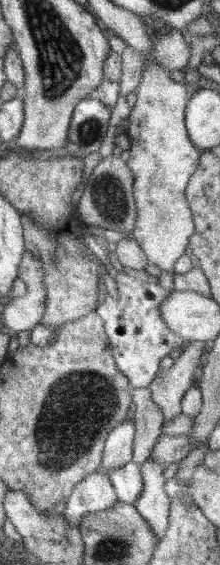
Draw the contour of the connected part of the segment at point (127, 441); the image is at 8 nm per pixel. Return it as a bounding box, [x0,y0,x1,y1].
[99,420,136,474]

